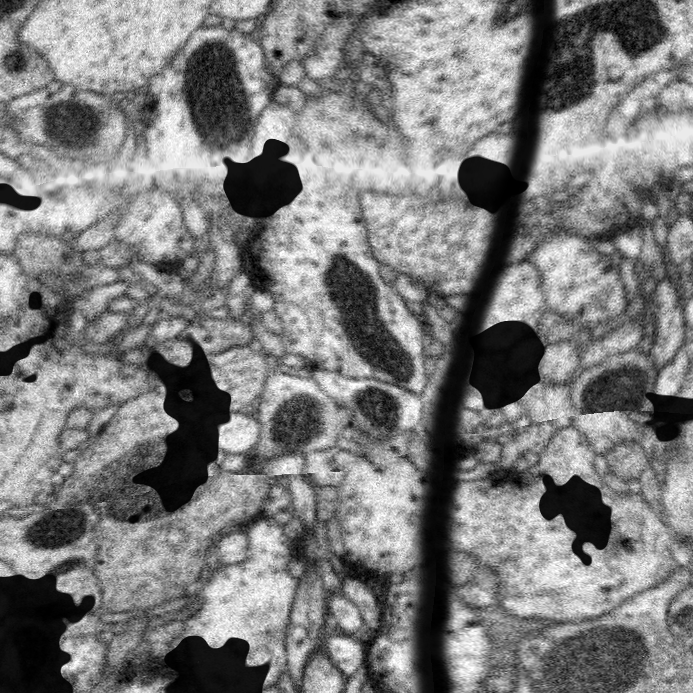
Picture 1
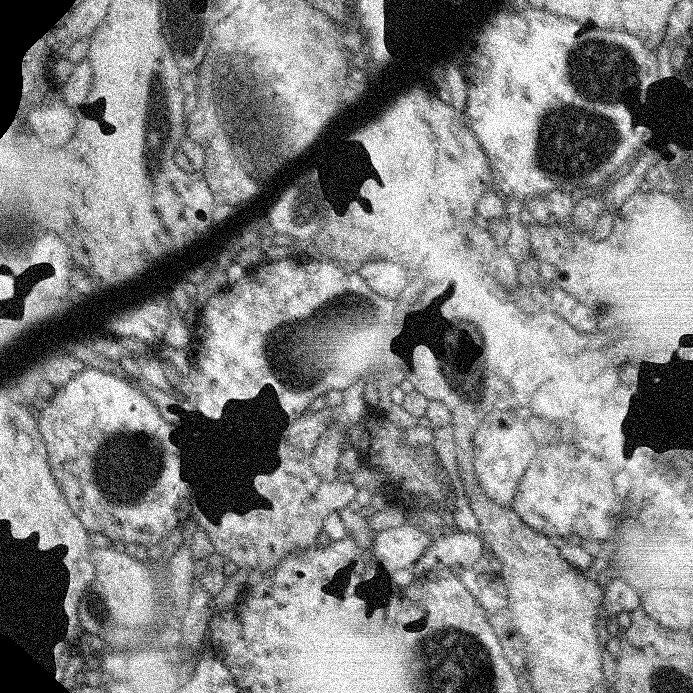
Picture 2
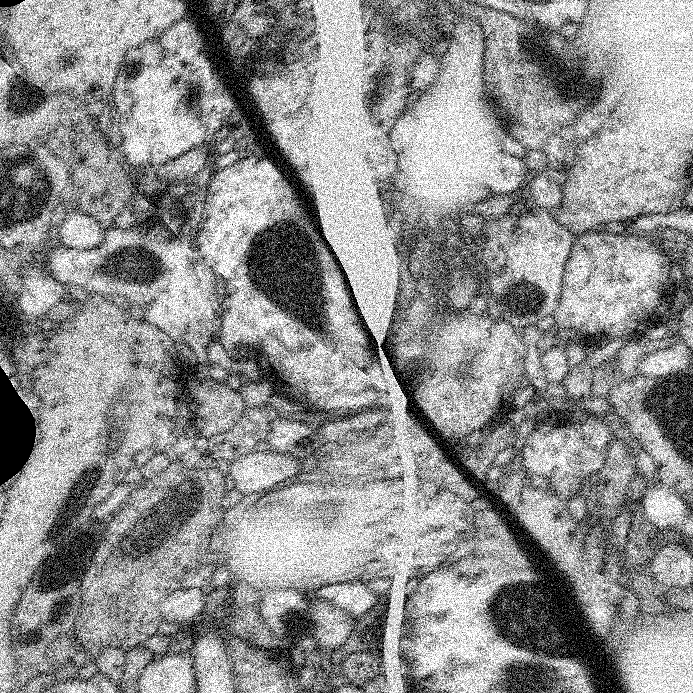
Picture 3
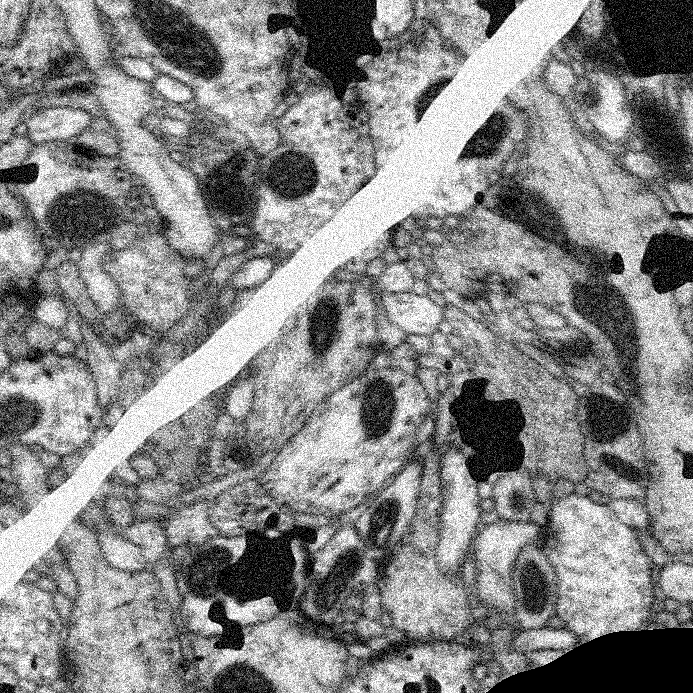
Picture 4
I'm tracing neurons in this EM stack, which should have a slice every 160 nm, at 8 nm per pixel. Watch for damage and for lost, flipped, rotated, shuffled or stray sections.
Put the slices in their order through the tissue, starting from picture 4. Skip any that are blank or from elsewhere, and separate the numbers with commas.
4, 3, 2, 1

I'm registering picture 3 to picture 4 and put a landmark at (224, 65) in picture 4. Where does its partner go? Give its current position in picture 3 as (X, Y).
(291, 127)

